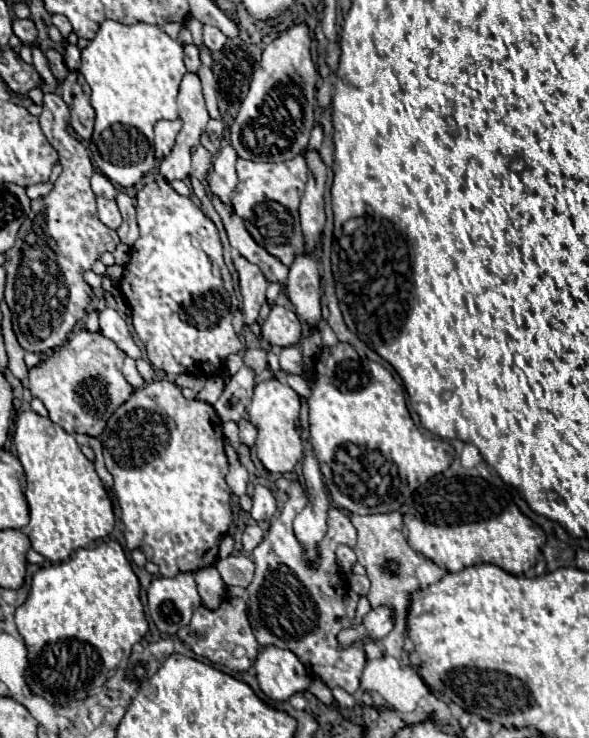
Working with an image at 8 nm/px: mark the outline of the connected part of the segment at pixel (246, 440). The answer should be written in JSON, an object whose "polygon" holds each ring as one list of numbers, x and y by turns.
{"polygon":[[239,421,239,439,247,447,253,447,255,445,257,429,251,425,251,421]]}

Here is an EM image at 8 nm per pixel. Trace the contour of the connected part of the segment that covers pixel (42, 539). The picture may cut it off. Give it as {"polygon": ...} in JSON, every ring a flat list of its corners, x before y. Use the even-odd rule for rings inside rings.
{"polygon":[[23,411,15,421,13,445,27,475,25,497,31,521,23,527,23,533,31,539,31,547,37,553,49,561,63,561,69,559,73,551,113,531,115,515,111,501,93,463,81,453,71,433,35,411]]}

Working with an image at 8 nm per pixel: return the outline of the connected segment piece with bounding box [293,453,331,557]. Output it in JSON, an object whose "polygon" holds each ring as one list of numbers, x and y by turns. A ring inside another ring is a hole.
{"polygon":[[307,453,303,461,303,475,305,475,309,503,295,517,293,529,295,529,295,537,301,541,301,545,311,557,311,549,317,547,317,543,327,533,327,511,331,507,331,501,327,501,329,497,323,489,323,475,319,471,319,465,313,453]]}

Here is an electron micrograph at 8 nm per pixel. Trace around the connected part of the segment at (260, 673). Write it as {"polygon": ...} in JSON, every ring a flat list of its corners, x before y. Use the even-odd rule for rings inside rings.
{"polygon":[[279,647,261,649,255,671,261,691,277,703,287,701,295,693,307,691,311,683,311,677,297,655]]}

